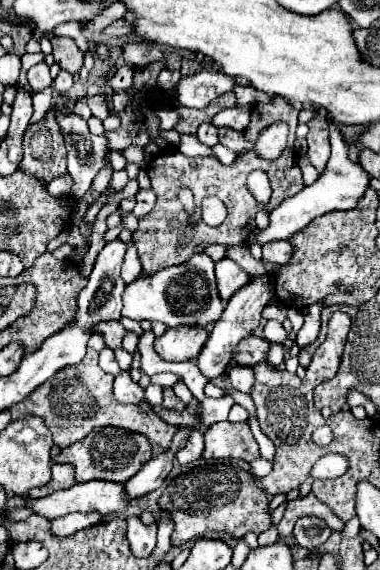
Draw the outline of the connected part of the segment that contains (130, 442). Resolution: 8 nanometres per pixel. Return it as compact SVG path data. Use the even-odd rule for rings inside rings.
M95 428L85 440L61 450L61 454L53 458L53 462L73 464L77 482L83 482L83 480L127 482L141 470L141 466L149 458L151 458L151 444L143 434L123 430L123 428ZM85 476L93 476L93 478L85 478Z

